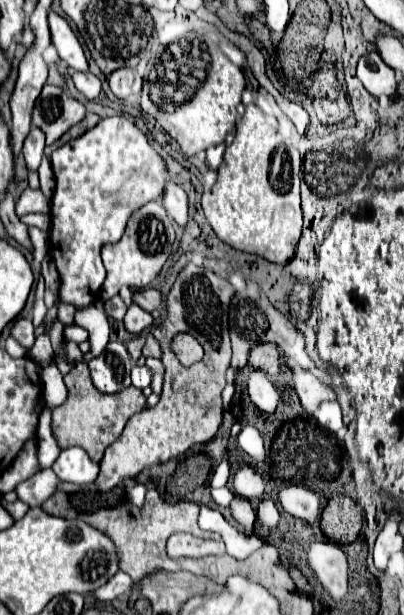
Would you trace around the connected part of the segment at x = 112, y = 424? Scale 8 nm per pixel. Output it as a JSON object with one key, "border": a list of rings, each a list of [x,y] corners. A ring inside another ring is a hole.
{"border":[[[86,363],[72,365],[72,371],[64,377],[64,383],[68,387],[68,399],[66,399],[64,405],[52,409],[54,437],[58,437],[58,445],[62,449],[78,445],[78,447],[88,451],[88,455],[90,455],[90,459],[94,463],[98,463],[102,459],[106,447],[120,437],[126,421],[134,413],[138,413],[138,411],[142,411],[146,407],[146,397],[134,385],[130,385],[124,391],[114,393],[114,395],[98,391],[92,385],[92,379],[90,379],[90,373],[86,369]]]}

